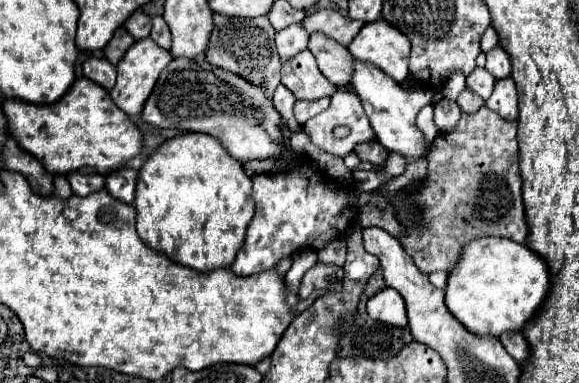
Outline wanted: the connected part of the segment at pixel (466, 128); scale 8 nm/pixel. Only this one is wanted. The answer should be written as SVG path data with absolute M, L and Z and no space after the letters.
M482 106L476 114L464 114L460 122L448 130L438 132L434 140L434 148L426 156L428 174L420 184L420 190L410 196L410 200L420 208L420 220L412 224L412 228L404 228L398 236L402 248L412 256L414 264L420 272L430 274L434 270L452 270L458 262L460 250L474 238L484 236L502 236L514 242L524 244L528 236L528 224L524 218L522 204L522 176L518 170L518 142L516 142L518 122L508 122L496 116L492 110Z

